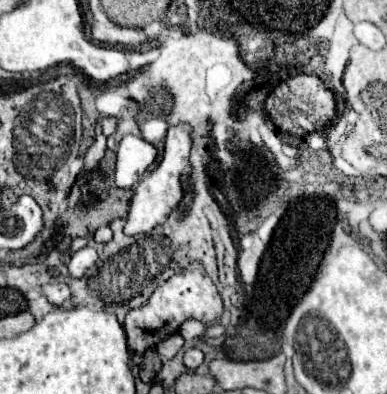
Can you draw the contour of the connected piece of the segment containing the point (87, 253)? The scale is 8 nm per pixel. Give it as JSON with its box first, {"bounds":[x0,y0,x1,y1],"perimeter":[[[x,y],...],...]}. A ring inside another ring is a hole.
{"bounds":[68,246,98,278],"perimeter":[[[86,246],[86,248],[78,250],[78,252],[72,256],[70,264],[68,264],[70,276],[72,276],[72,278],[82,278],[82,276],[86,274],[86,270],[96,264],[96,260],[98,260],[98,254],[96,254],[94,248]]]}

